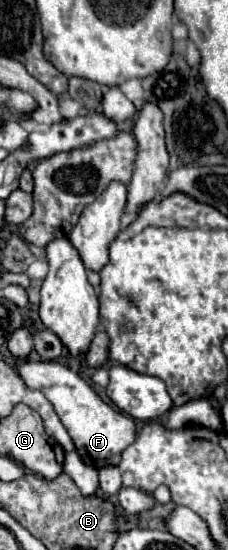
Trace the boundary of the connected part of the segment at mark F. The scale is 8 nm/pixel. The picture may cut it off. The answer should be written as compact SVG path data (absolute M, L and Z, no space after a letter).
M20 360L18 362L18 374L20 378L30 386L44 392L44 396L54 404L54 410L58 412L62 424L70 432L76 452L80 458L94 468L104 466L118 466L122 452L134 442L136 438L136 424L134 418L114 410L108 406L94 390L88 386L78 374L68 370L66 366L58 362L34 362L34 360Z

